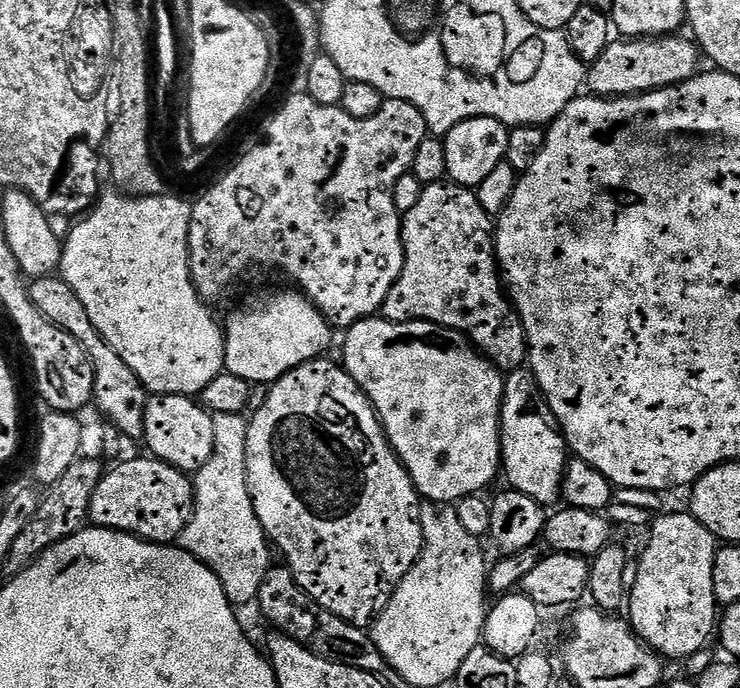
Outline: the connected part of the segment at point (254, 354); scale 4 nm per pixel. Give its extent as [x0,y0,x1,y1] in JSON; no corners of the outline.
[224,290,333,386]

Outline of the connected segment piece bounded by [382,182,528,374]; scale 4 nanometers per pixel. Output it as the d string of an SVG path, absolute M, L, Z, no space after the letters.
M451 182L425 184L422 198L418 198L414 210L403 213L400 237L404 243L404 265L402 274L384 299L383 319L399 324L407 320L425 320L443 328L452 328L467 336L501 372L507 374L525 367L528 363L526 330L506 295L500 266L496 263L493 217L482 210L475 191Z

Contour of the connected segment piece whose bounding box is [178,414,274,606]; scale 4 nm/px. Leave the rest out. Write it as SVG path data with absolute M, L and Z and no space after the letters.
M215 414L214 422L214 454L210 454L210 462L202 466L194 474L192 493L194 506L192 517L178 537L178 547L186 550L198 562L202 562L222 582L222 590L228 601L234 606L252 604L258 590L262 586L262 578L266 578L269 568L273 567L273 549L270 547L268 535L264 533L262 522L258 522L258 514L254 510L254 502L248 489L246 474L246 434L248 420L241 414Z

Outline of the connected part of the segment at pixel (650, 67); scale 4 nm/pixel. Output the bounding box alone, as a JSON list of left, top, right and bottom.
[586,35,702,97]

